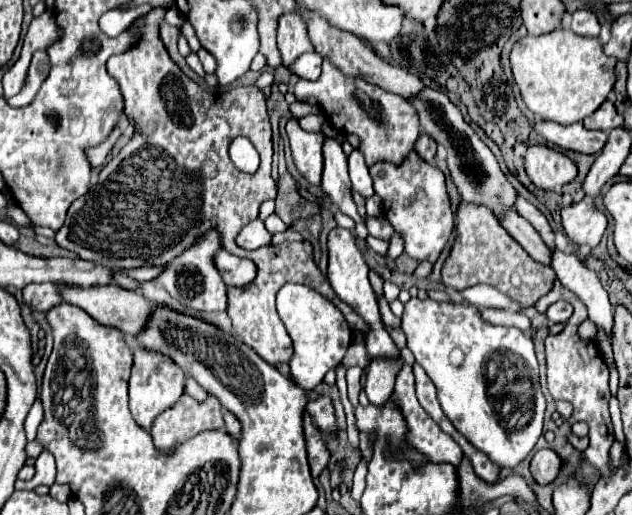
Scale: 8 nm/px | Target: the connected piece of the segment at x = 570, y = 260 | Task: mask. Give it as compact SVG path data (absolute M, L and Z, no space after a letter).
M553 251L553 265L557 279L563 287L571 289L587 307L589 319L597 329L605 331L609 343L613 343L613 307L609 303L609 295L603 289L599 277L587 269L577 255L565 255L563 251Z

